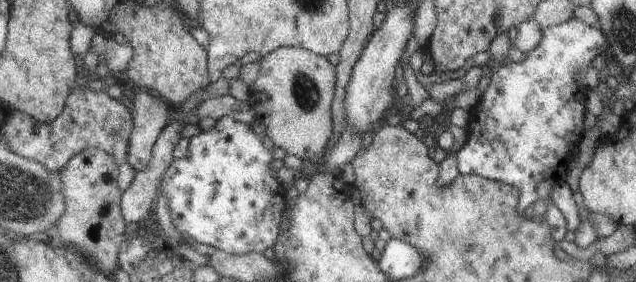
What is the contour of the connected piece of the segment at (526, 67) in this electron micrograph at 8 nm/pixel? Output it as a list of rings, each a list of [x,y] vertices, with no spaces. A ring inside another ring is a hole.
[[[573,17],[556,26],[541,28],[540,44],[526,54],[526,59],[519,62],[505,61],[493,73],[485,93],[480,98],[475,111],[467,124],[468,138],[466,145],[455,152],[458,170],[461,174],[475,174],[490,180],[498,180],[513,186],[518,191],[517,209],[524,214],[525,209],[539,199],[547,204],[547,221],[555,229],[555,237],[563,239],[565,219],[555,209],[551,200],[554,187],[566,182],[569,164],[574,162],[573,149],[582,141],[585,132],[586,98],[589,89],[582,86],[576,75],[592,65],[599,54],[607,54],[609,47],[603,32],[592,25],[585,24]],[[551,213],[557,217],[553,219]]]

